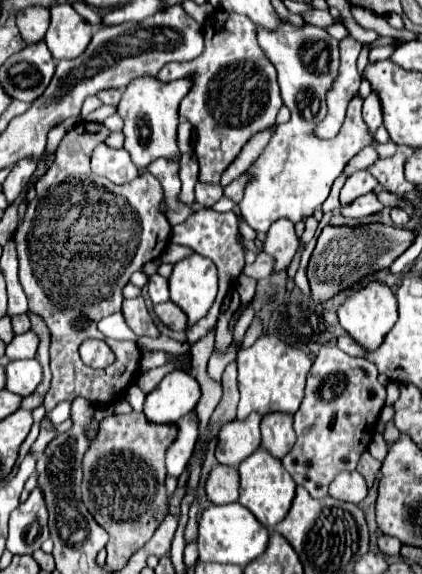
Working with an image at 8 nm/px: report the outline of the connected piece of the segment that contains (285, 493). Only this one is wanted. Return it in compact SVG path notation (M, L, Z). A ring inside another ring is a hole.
M259 447L255 453L251 453L241 465L241 491L239 491L239 503L247 507L263 527L273 531L273 527L285 517L285 513L291 507L291 501L295 497L295 481L289 477L289 473L283 469L281 461L275 459L267 449Z

